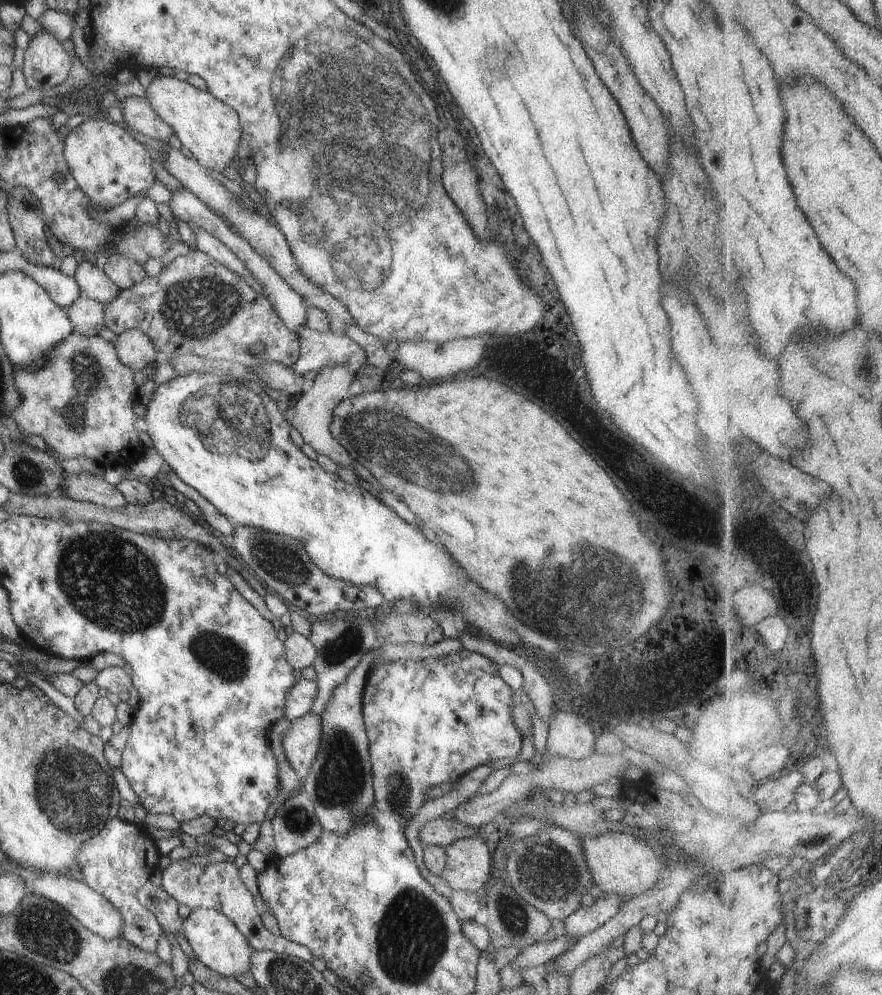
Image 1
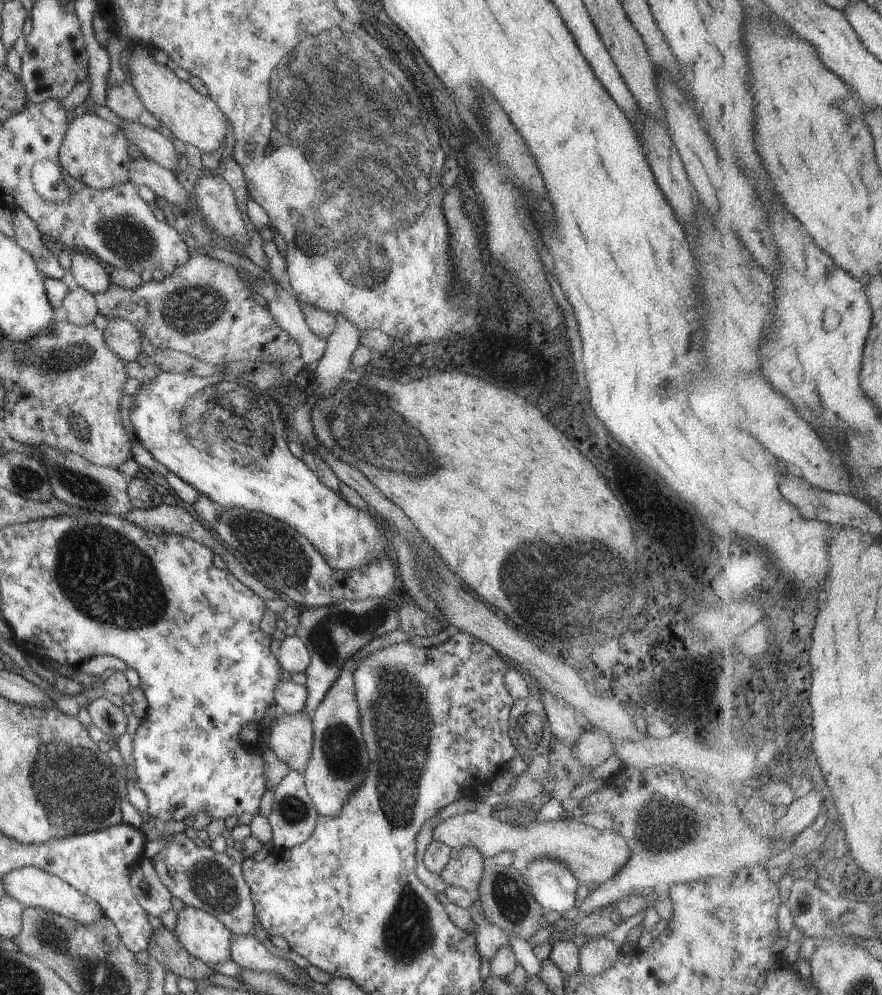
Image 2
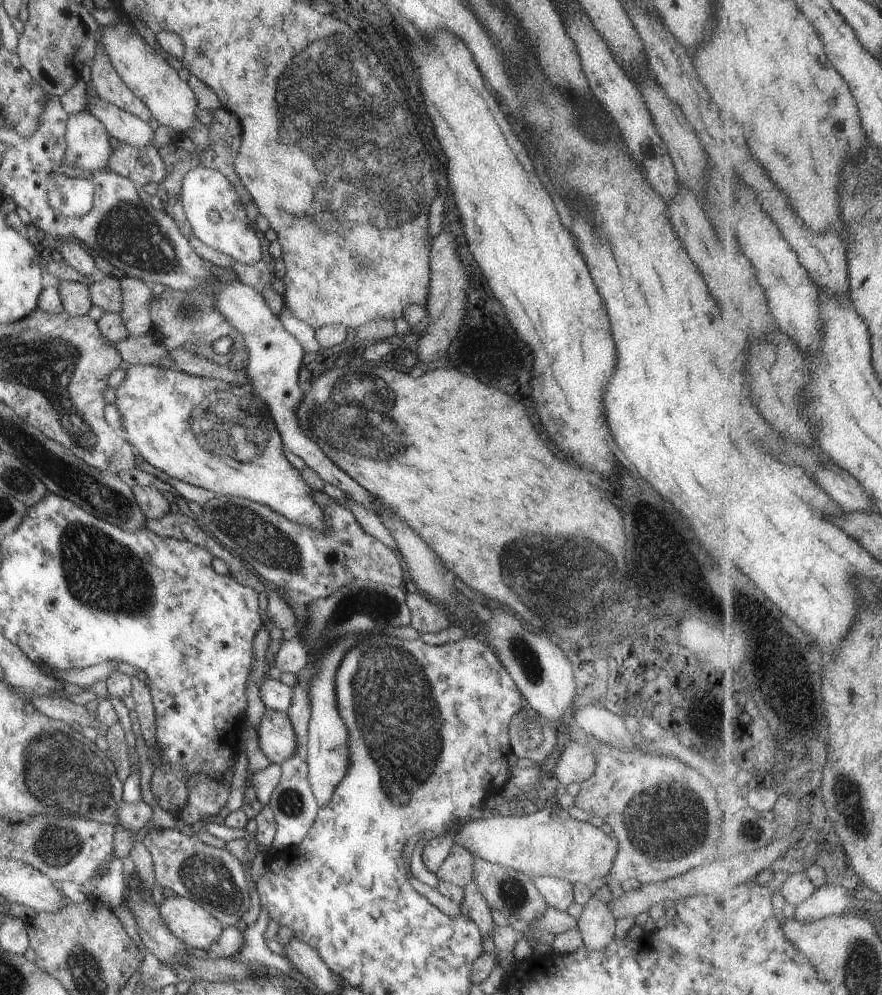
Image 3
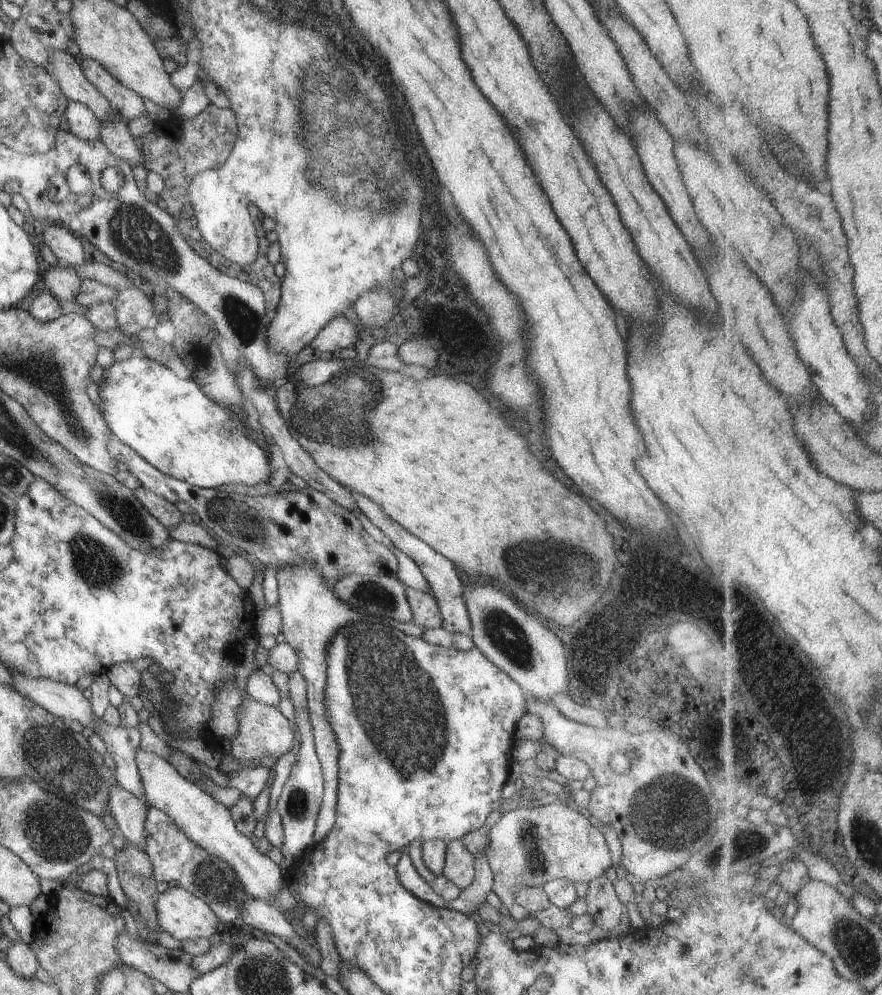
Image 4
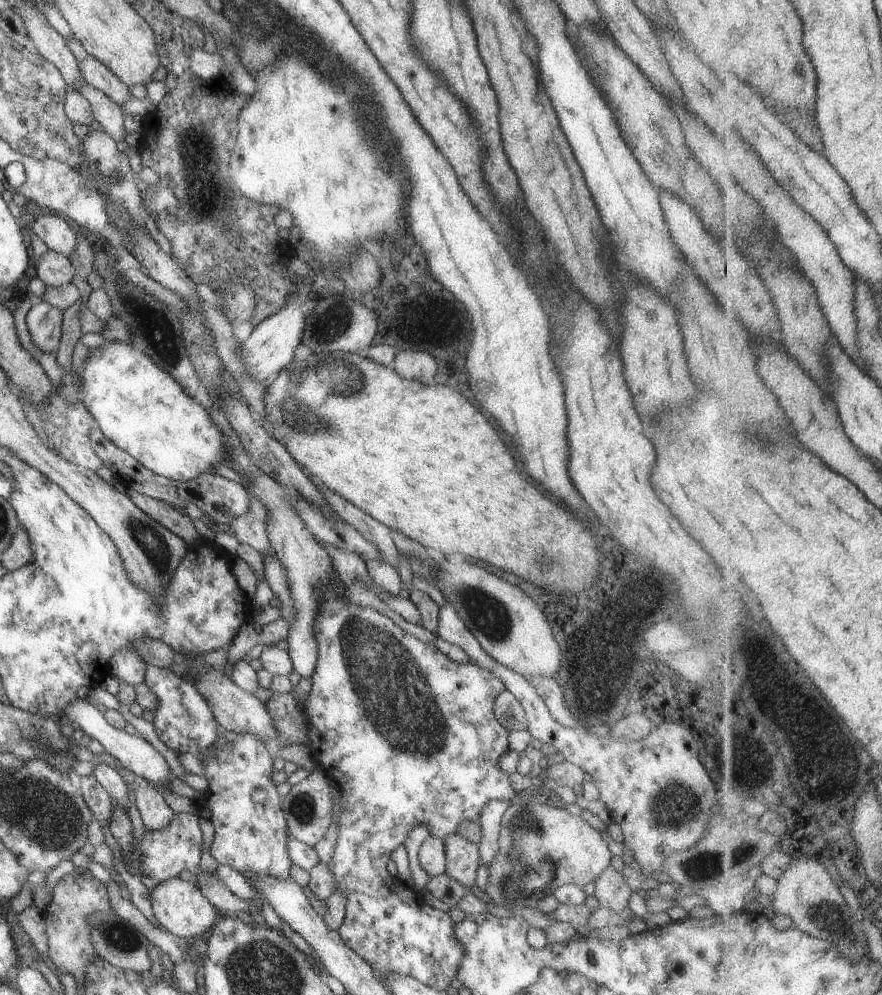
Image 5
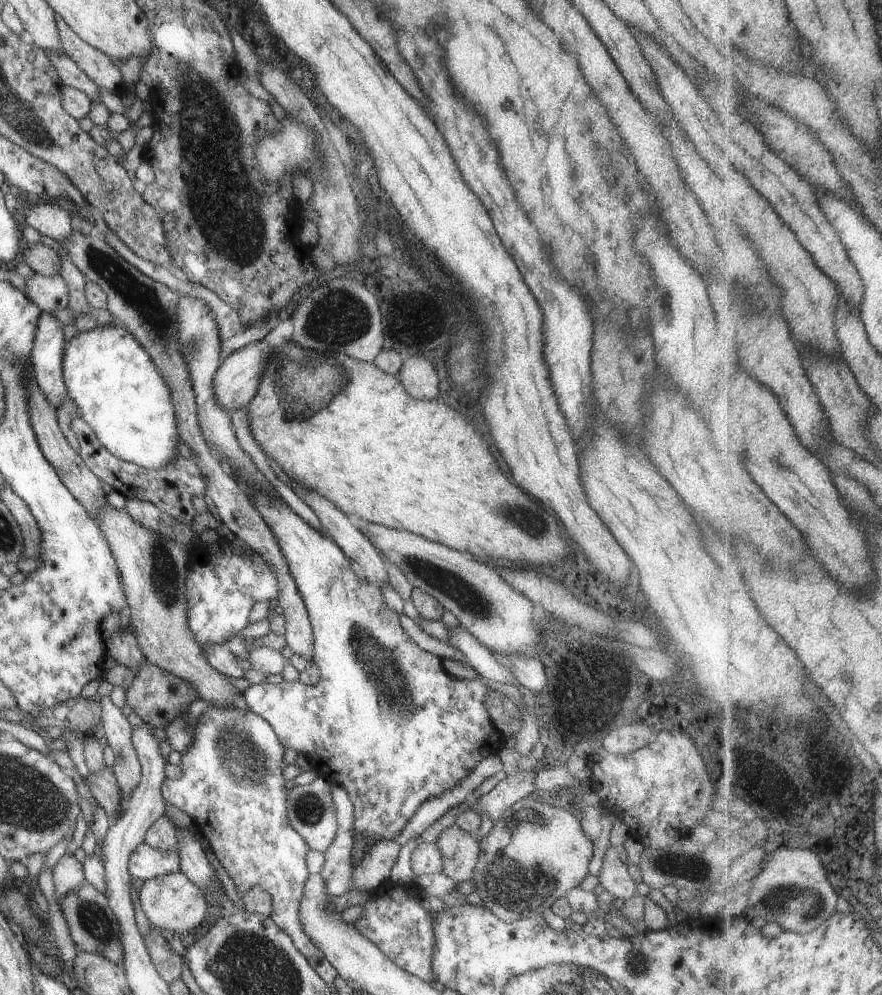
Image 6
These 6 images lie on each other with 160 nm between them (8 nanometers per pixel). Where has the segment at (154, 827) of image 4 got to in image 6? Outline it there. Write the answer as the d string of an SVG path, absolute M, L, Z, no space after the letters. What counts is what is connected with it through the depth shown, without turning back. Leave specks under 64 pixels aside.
M144 842L138 844L127 857L127 870L132 878L147 880L154 876L179 869L178 848L162 851Z

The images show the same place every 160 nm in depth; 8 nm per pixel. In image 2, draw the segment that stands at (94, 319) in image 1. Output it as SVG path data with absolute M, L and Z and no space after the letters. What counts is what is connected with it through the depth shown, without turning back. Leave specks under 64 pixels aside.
M71 285L69 292L65 294L62 306L66 321L73 326L83 327L85 324L92 324L97 314L94 297L87 290L74 285Z

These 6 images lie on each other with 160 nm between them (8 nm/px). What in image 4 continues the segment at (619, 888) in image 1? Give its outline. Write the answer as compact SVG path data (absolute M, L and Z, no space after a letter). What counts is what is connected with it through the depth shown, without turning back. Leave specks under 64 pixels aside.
M558 800L548 805L534 804L531 806L523 806L502 813L499 819L491 826L487 844L484 848L484 854L493 872L501 872L507 878L507 884L493 884L491 890L499 896L501 904L504 908L509 909L513 904L511 894L519 888L519 886L542 886L547 881L553 879L565 879L574 882L585 882L588 884L590 880L602 875L611 865L611 854L603 833L600 829L589 823L579 810L571 804L563 805Z

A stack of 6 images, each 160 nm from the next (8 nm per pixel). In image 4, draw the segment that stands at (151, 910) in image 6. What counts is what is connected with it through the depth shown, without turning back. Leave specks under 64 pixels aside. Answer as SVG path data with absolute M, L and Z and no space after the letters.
M179 885L167 887L165 891L155 895L155 916L160 930L182 941L201 937L207 939L217 930L218 918L200 898L193 896Z

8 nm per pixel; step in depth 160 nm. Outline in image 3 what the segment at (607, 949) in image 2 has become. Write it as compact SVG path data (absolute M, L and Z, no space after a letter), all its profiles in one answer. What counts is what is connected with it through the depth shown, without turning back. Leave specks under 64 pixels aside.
M591 895L582 907L577 925L583 948L595 950L595 952L607 948L609 942L615 938L615 920L607 910L607 903L601 902L597 896Z

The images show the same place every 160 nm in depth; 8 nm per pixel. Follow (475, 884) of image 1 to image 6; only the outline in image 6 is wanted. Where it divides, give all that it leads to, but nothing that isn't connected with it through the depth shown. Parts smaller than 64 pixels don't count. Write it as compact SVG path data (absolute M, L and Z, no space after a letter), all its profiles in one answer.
M453 823L434 842L442 858L441 873L454 883L470 880L479 845L475 837Z

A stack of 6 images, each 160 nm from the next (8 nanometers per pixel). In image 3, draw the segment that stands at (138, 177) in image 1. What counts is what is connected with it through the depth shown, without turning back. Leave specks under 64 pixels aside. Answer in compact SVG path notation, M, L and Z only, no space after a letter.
M80 110L68 114L64 130L65 164L89 170L106 168L107 157L112 151L109 147L108 130L93 115Z

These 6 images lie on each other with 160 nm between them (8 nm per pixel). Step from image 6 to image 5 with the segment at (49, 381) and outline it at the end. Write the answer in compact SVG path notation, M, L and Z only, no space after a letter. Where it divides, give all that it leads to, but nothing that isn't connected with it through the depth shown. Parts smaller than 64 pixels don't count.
M45 301L33 305L25 316L31 342L41 352L56 352L61 336L62 312Z

